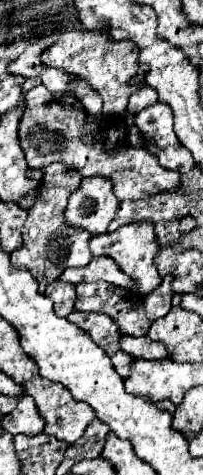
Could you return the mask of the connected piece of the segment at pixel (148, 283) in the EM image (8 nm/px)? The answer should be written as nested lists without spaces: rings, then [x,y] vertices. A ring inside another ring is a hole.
[[[145,221],[143,223],[129,223],[129,225],[119,227],[113,233],[93,235],[89,239],[89,247],[91,247],[93,255],[111,257],[127,277],[133,277],[133,293],[135,295],[149,295],[161,283],[161,275],[157,273],[157,267],[153,265],[153,259],[159,251],[159,243],[157,243],[157,237],[153,233],[151,223],[145,223]]]

